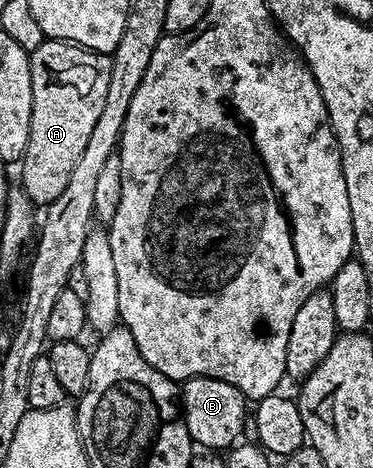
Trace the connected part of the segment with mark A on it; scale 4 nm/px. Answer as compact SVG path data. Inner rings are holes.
M46 38L34 52L29 53L31 70L31 130L27 150L19 161L21 180L19 187L29 195L34 206L48 206L67 190L67 181L71 179L71 170L83 154L87 142L91 139L91 130L107 102L107 85L111 82L112 59L106 53L93 52L90 48L81 48L68 40L50 40Z

